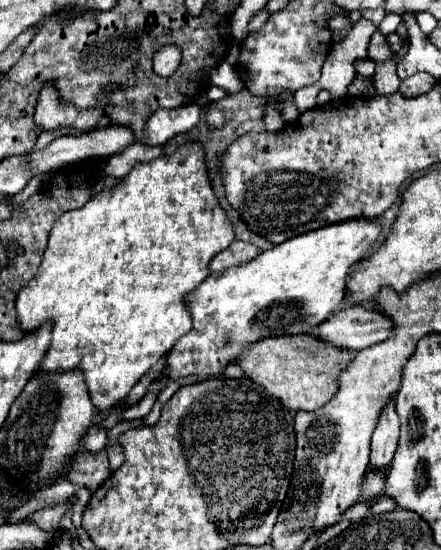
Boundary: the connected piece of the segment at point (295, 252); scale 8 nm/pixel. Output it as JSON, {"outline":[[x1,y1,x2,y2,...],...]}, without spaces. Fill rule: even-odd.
{"outline":[[347,219,345,223,333,223,329,227,319,227,305,235,297,235,269,251,257,255,245,265,229,267,221,273,211,273,205,283,201,283,191,295,187,295,187,305,193,317,193,329,183,335,171,349,167,357,167,375,171,379,197,375,201,381,219,377,223,367,231,363,249,343,265,337,277,335,299,335,309,333,313,327,321,325,335,311,341,309,345,301,345,283,351,267,365,259,381,235,381,223,371,219]]}

